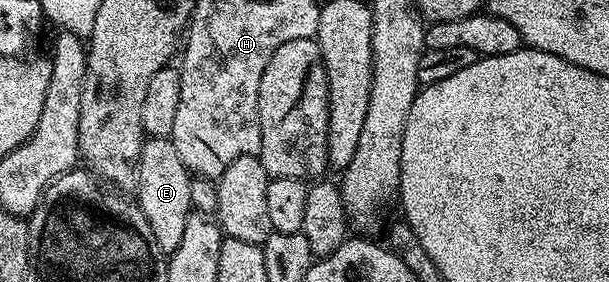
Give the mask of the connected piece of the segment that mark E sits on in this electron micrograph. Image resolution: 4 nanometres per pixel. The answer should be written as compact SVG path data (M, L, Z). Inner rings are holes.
M152 136L144 139L137 161L137 185L139 184L137 203L145 214L149 230L153 230L157 246L164 254L177 250L181 234L185 232L185 222L193 210L189 198L192 179L192 173L188 172L185 162L181 162L177 146L173 146L170 138Z

